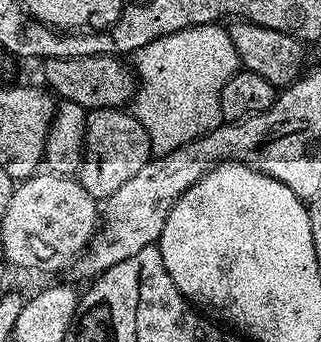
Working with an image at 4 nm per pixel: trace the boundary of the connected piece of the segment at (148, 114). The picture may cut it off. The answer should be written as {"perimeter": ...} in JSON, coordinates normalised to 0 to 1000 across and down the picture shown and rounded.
{"perimeter":[[[688,70],[595,76],[483,111],[411,167],[433,243],[408,295],[411,336],[445,368],[477,456],[505,456],[695,360],[688,278],[695,251],[745,208],[732,123]]]}

